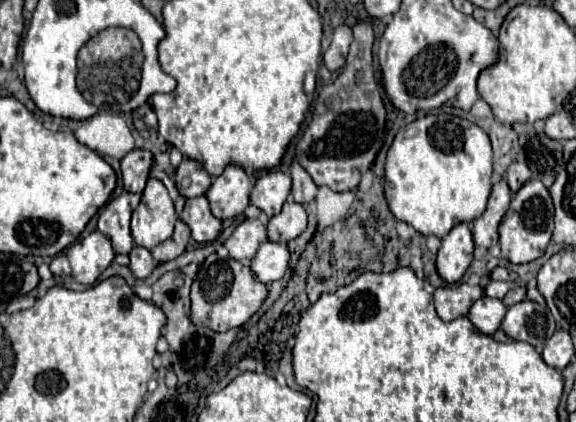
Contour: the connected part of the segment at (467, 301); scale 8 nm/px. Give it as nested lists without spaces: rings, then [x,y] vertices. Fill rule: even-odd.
[[[446,285],[434,291],[434,303],[436,313],[442,321],[452,321],[458,317],[468,315],[468,309],[484,295],[484,289],[480,285]]]

